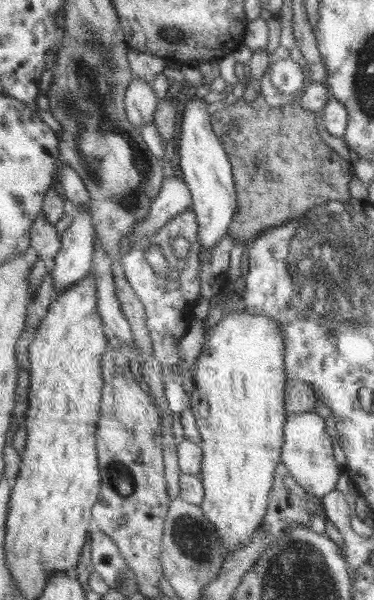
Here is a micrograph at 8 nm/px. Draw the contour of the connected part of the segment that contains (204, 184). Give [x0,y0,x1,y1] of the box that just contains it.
[178,96,237,250]

